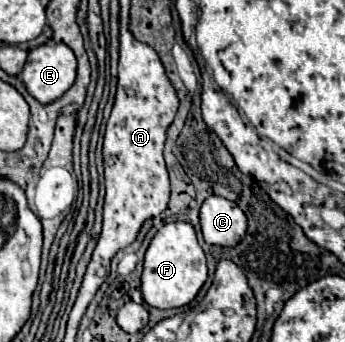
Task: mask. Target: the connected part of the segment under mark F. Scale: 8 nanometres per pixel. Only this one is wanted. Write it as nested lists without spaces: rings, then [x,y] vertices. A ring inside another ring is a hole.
[[[168,222],[152,238],[142,272],[142,296],[148,306],[154,308],[182,308],[188,306],[208,280],[206,256],[198,244],[198,236],[188,222]]]

